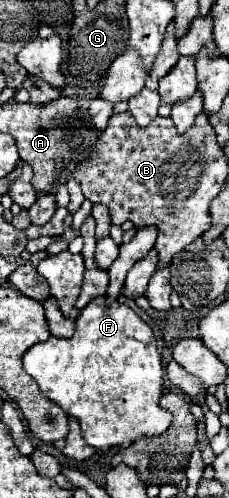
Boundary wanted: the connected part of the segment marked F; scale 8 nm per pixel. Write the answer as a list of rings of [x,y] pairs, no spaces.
[[[106,297],[92,299],[80,311],[74,335],[70,339],[50,337],[48,341],[34,345],[24,353],[22,365],[24,371],[38,383],[44,397],[60,405],[66,415],[78,419],[84,441],[94,449],[108,449],[114,445],[134,443],[142,437],[156,437],[162,435],[172,423],[172,413],[158,405],[164,369],[152,329],[130,307],[118,301],[108,307]]]

